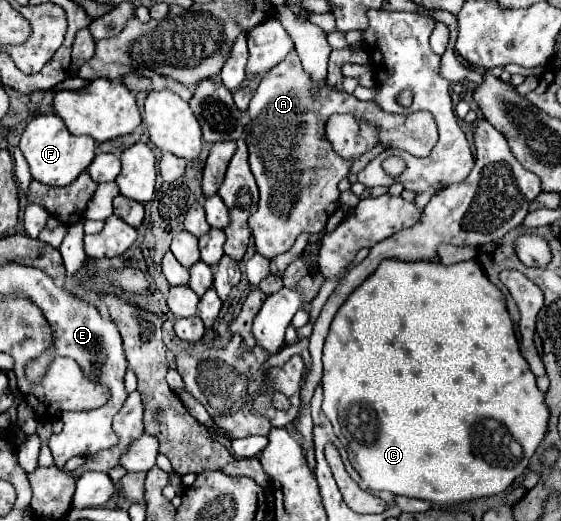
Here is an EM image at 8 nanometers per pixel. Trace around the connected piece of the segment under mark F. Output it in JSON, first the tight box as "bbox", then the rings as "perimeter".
{"bbox":[19,114,95,186],"perimeter":[[[41,114],[35,116],[23,130],[19,148],[29,164],[31,176],[37,182],[49,186],[67,186],[71,184],[95,158],[95,140],[89,136],[73,136],[65,128],[63,120],[55,114]]]}

